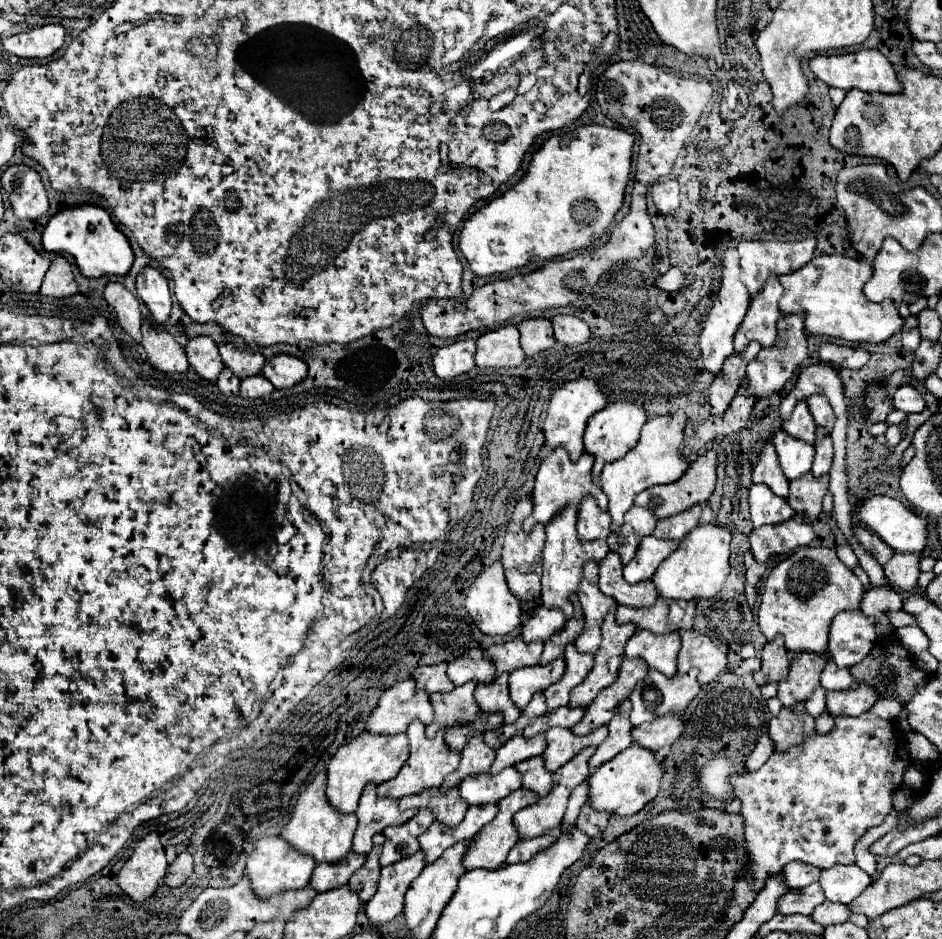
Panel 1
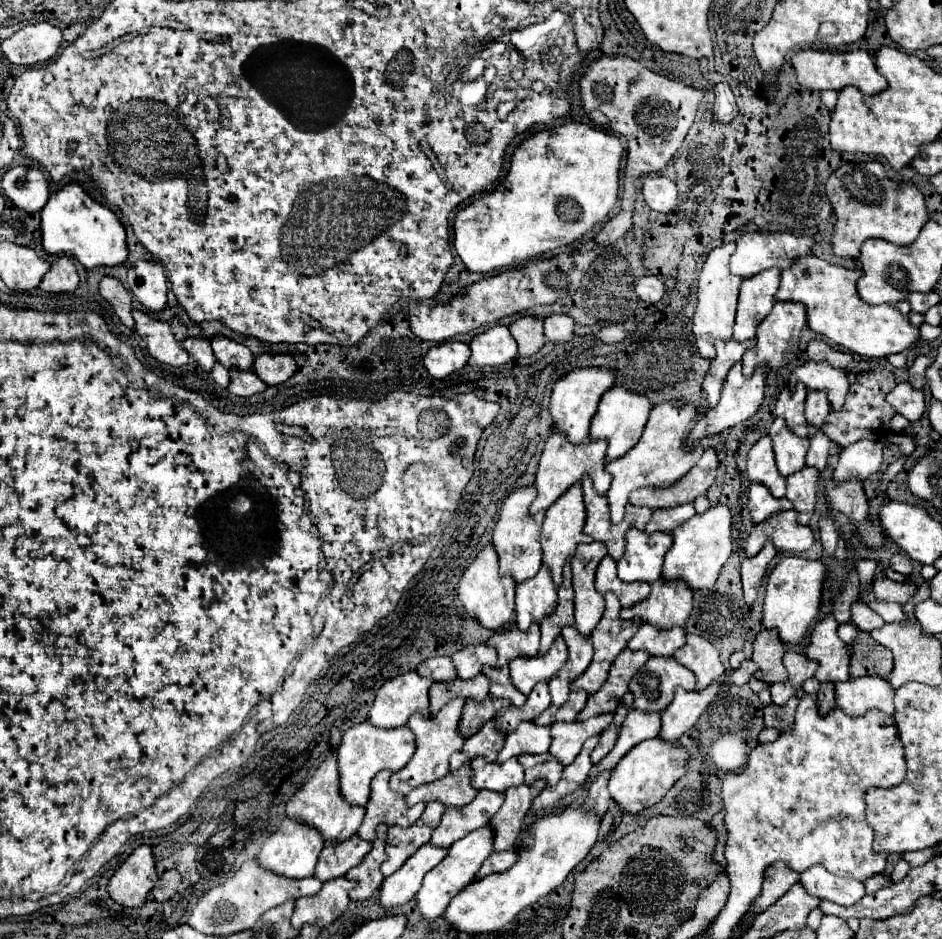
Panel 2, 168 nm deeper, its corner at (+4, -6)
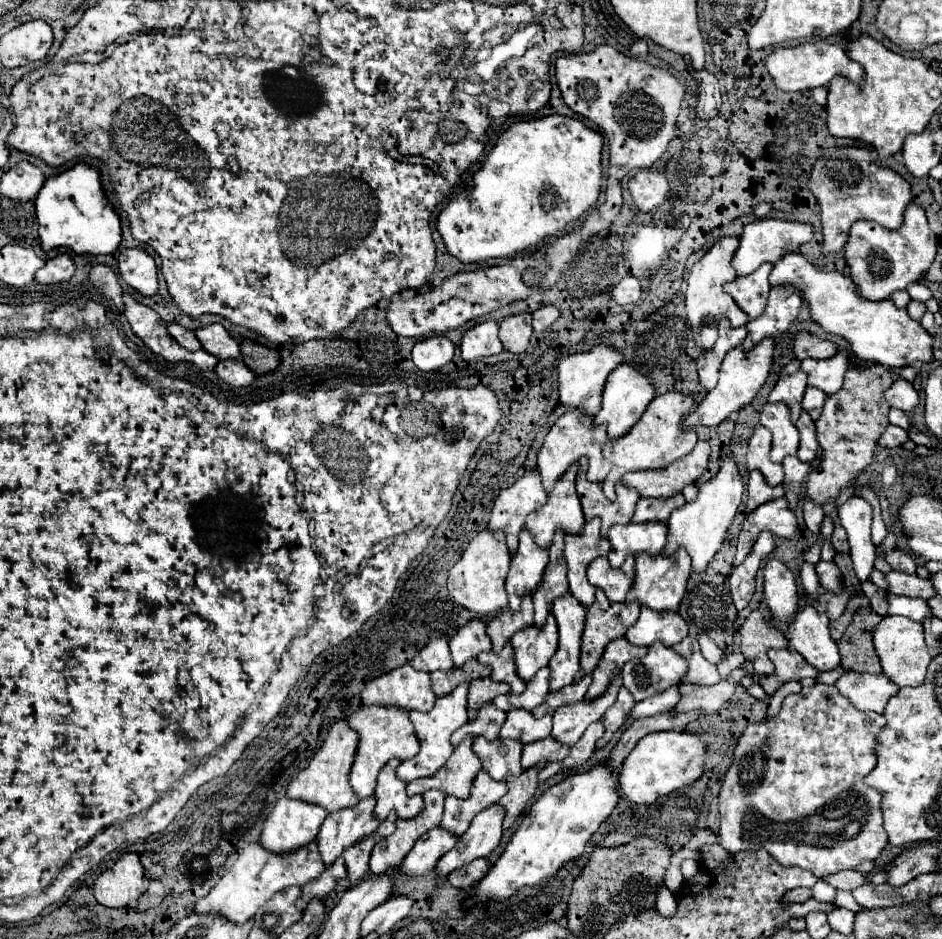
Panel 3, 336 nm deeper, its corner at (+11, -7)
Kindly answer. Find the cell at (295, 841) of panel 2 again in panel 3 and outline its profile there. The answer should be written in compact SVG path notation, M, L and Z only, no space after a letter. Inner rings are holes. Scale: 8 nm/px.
M281 797L263 825L259 843L275 855L293 853L315 841L325 817L327 815L321 807L311 807L309 803Z

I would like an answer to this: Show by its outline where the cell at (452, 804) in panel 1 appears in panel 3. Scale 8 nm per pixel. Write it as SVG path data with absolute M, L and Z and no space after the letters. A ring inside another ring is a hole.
M463 739L461 745L453 751L449 761L429 779L419 779L407 783L407 795L423 795L429 789L445 791L445 795L453 795L459 799L467 799L471 795L471 785L481 771L481 763L473 757L471 751L473 739Z

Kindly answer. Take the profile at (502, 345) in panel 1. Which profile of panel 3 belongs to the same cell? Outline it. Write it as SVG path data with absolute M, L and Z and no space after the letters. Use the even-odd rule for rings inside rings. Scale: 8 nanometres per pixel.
M483 321L475 327L471 327L461 341L461 359L471 361L479 357L499 355L503 351L503 345L499 341L499 325L495 321Z

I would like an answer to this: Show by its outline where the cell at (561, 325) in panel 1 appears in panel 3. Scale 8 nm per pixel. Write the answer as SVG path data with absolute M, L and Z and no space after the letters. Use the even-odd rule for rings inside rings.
M551 305L541 307L541 309L537 309L537 311L533 313L533 329L535 329L537 333L545 333L559 317L561 317L561 313L559 313L557 307L551 307Z

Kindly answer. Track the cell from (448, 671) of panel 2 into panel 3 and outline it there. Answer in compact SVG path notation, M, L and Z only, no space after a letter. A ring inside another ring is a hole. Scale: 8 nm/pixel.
M435 639L433 643L429 643L429 647L423 647L421 655L417 655L417 659L413 659L413 669L417 671L451 671L453 661L451 661L451 653L449 653L449 643L445 639Z

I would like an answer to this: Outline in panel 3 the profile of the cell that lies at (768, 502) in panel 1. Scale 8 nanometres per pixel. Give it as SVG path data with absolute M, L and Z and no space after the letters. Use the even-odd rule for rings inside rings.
M751 471L749 477L747 477L747 495L749 495L749 499L747 499L747 513L753 513L759 505L763 505L767 501L781 499L785 495L785 491L783 491L781 485L769 487L759 471Z

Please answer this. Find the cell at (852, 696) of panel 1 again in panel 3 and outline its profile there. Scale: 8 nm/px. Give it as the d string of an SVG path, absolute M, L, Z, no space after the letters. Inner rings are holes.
M843 673L835 687L843 697L847 697L857 709L861 711L875 711L883 713L891 695L899 691L885 675L871 675L871 673Z

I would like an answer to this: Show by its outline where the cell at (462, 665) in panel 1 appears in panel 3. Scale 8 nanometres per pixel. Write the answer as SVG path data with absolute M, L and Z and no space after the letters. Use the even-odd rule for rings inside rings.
M473 621L461 627L457 635L449 641L451 657L455 667L463 667L469 659L475 659L479 653L491 649L491 639L485 635L485 623Z

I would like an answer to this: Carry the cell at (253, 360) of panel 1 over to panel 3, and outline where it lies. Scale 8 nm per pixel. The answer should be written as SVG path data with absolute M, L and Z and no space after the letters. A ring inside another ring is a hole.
M221 323L203 327L195 331L197 339L201 341L203 349L211 355L215 355L219 361L225 359L239 359L241 357L241 349L239 343L225 331L225 327Z

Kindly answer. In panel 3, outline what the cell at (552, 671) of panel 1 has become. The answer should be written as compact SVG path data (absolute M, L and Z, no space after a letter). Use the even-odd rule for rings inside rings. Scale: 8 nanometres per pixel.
M549 615L543 629L531 627L529 631L519 631L511 639L511 647L515 653L517 675L523 681L529 681L539 669L547 667L549 659L557 651L557 623L555 617Z

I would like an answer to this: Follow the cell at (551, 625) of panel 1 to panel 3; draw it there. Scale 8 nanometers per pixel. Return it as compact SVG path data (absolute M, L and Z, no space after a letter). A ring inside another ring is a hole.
M521 531L517 555L511 559L511 569L507 573L505 589L509 595L509 609L515 613L521 609L521 601L525 595L533 595L537 587L543 583L543 573L547 567L547 551L541 551L533 539L529 539L529 531Z

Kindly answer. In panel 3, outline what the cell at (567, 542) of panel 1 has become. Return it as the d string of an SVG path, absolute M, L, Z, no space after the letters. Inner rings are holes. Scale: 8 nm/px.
M569 467L567 475L561 477L561 483L557 483L557 487L553 487L553 491L549 493L549 499L547 503L533 511L525 523L527 531L533 535L533 541L541 547L541 549L549 549L551 545L551 539L555 535L555 531L563 531L567 535L579 535L583 531L583 525L585 525L585 517L583 517L583 509L581 509L581 503L579 503L579 497L577 497L577 491L575 491L575 475L577 475L577 469L579 467Z

